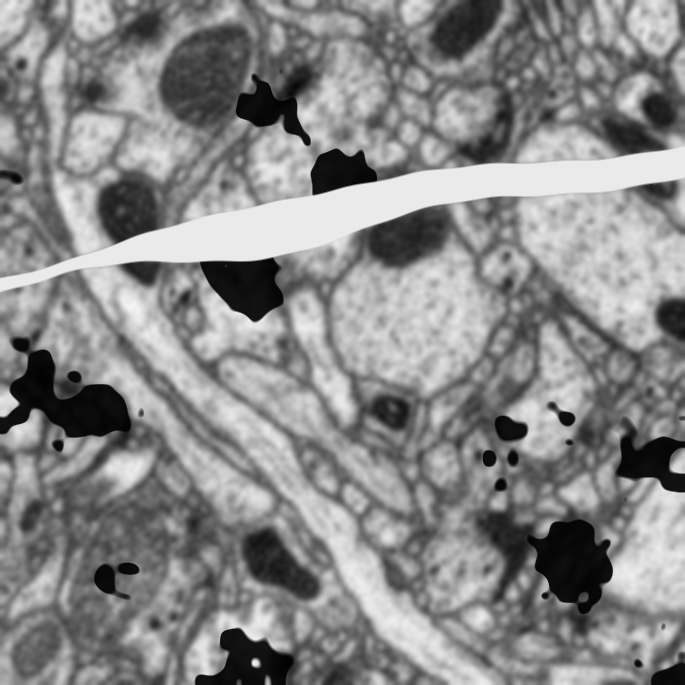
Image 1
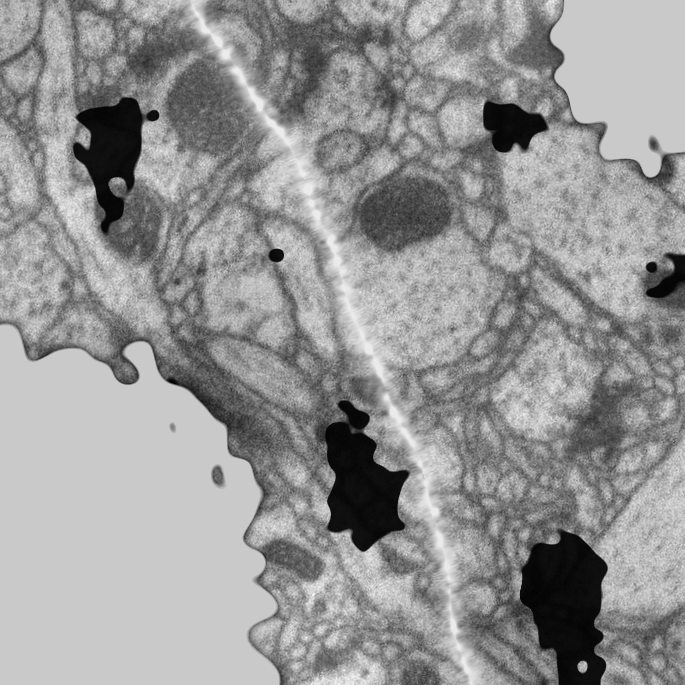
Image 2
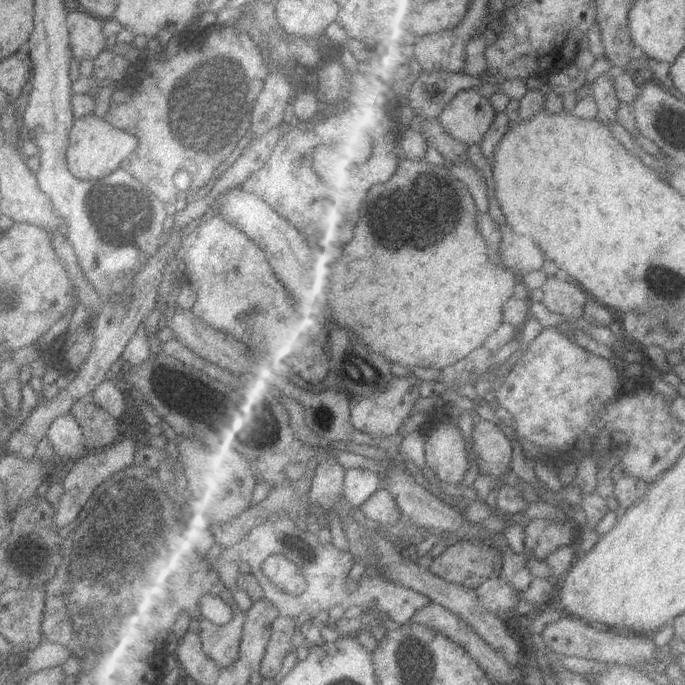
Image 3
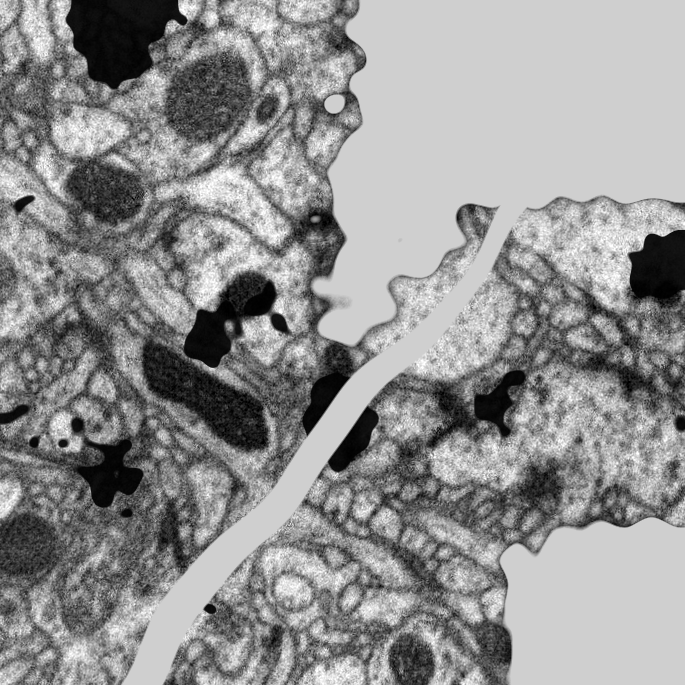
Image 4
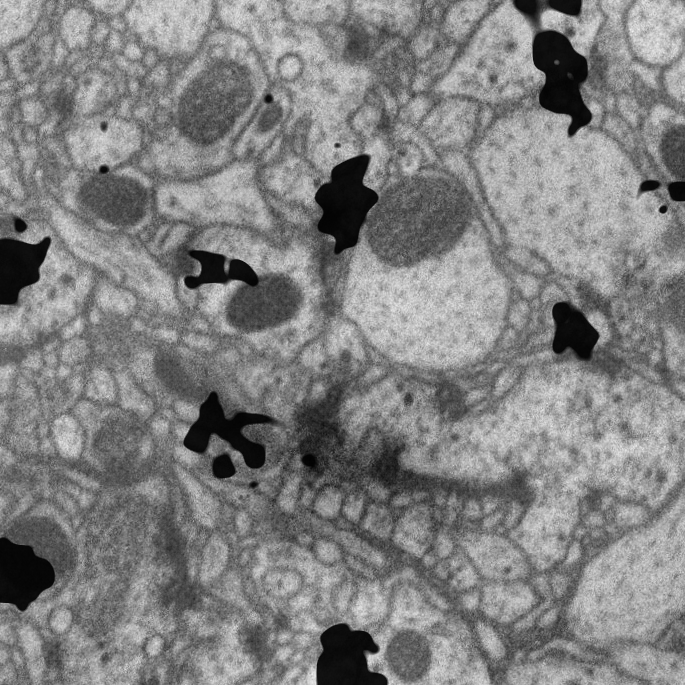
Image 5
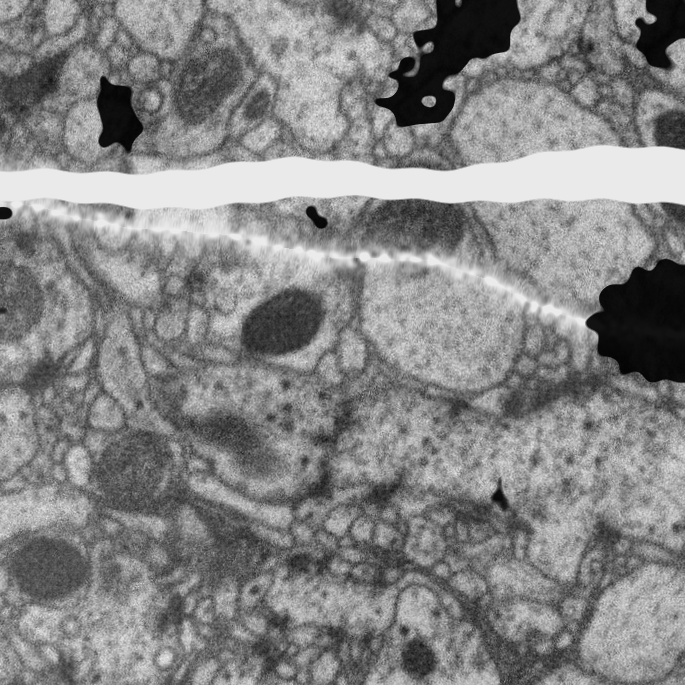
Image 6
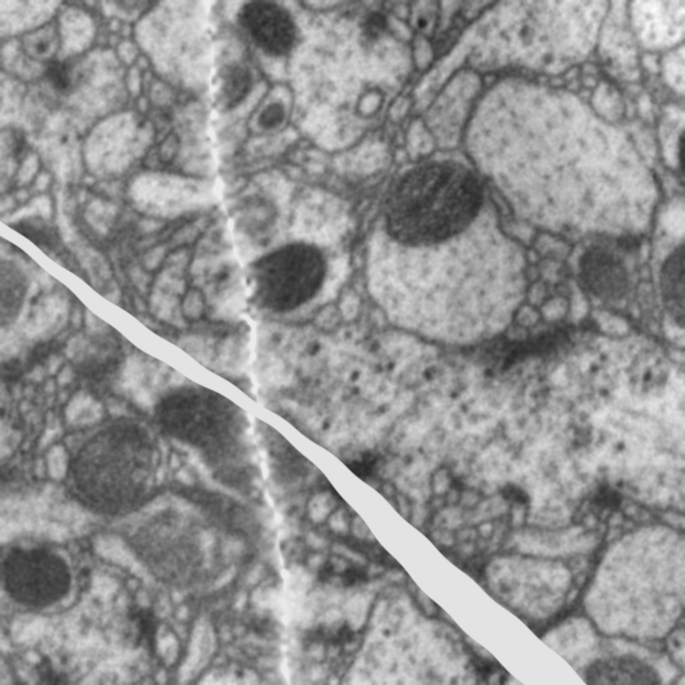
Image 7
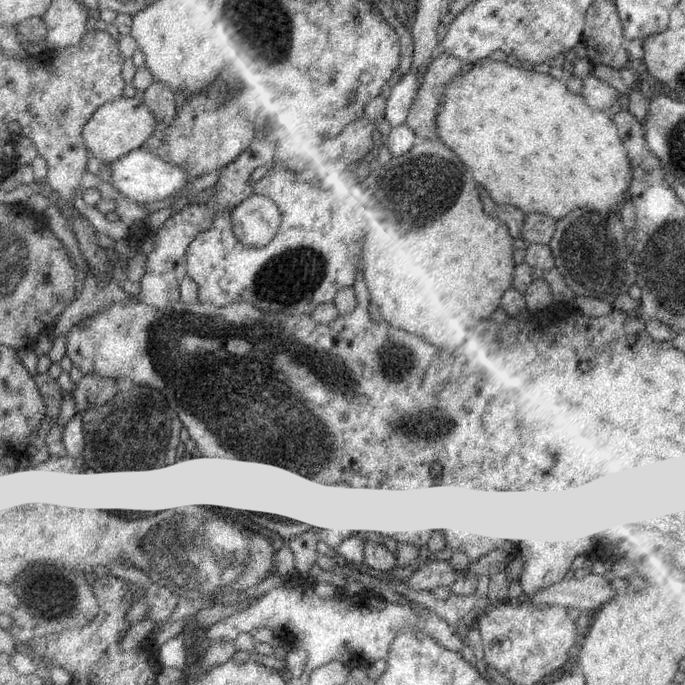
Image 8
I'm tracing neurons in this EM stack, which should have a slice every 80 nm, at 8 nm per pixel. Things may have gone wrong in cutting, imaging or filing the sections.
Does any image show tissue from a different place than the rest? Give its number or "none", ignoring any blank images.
none

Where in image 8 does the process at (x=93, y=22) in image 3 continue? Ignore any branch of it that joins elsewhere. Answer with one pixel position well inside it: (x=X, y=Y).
(x=68, y=20)

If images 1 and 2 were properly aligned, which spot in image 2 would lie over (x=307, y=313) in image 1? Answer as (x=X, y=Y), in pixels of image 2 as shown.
(x=306, y=295)

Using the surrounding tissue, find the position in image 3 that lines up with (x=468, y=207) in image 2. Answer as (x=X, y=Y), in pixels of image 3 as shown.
(x=474, y=206)

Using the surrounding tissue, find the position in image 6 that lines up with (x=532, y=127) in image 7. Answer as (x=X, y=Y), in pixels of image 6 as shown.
(x=513, y=122)

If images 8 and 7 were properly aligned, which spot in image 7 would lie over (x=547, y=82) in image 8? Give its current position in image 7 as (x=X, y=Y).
(x=561, y=94)

